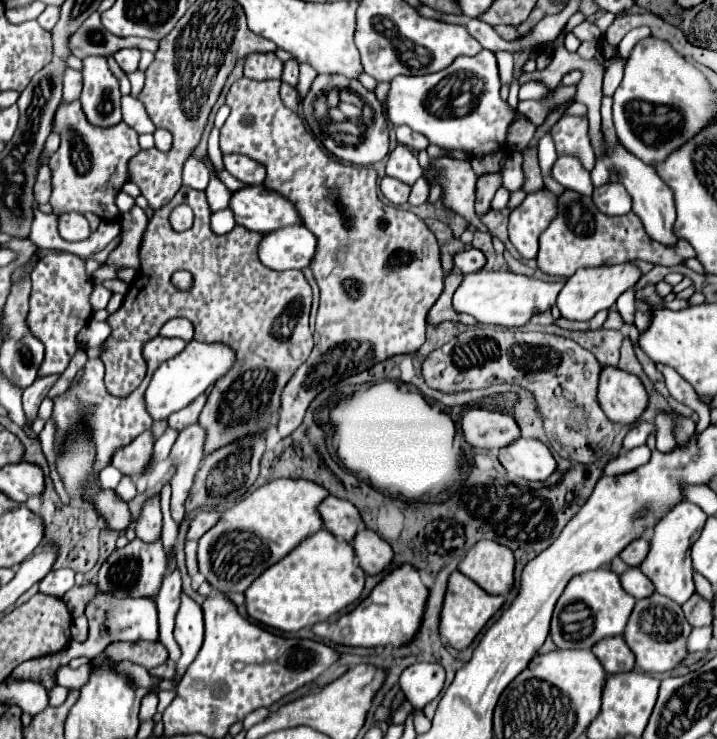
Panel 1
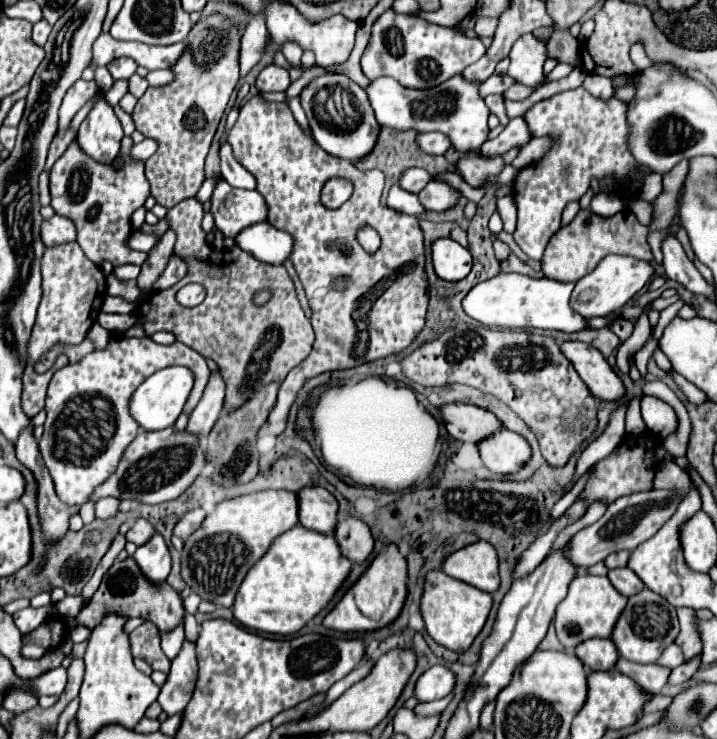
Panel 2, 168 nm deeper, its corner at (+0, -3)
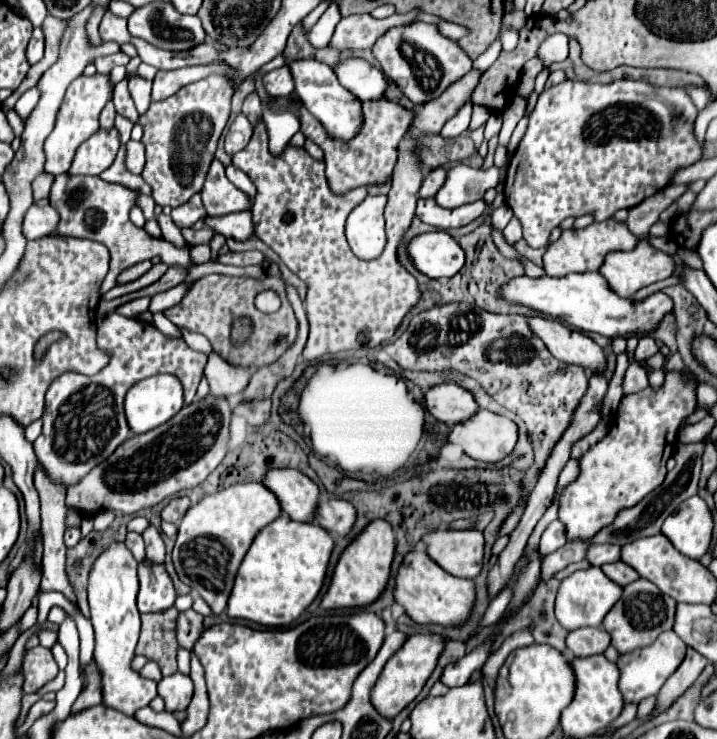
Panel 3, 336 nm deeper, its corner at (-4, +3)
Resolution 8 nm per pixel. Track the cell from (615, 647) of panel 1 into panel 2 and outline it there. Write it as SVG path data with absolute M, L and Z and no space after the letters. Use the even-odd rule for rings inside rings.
M590 638L588 642L576 646L574 654L580 658L586 670L610 670L618 658L616 646L612 646L608 638Z

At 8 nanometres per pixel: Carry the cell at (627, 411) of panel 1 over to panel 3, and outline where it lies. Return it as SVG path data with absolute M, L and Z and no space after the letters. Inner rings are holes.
M530 318L532 330L544 340L554 358L564 364L582 366L588 374L600 374L606 368L604 350L584 332L572 330L560 322Z

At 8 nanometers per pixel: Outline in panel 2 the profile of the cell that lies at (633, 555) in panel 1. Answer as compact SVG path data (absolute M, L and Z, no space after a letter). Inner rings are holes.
M628 550L614 552L614 554L610 554L608 558L604 558L604 564L606 564L606 568L622 568L622 566L626 566L628 556L630 556Z

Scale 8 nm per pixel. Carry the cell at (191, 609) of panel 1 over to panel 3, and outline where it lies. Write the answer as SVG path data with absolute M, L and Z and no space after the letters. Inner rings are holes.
M182 672L164 676L158 682L158 694L164 698L168 712L186 710L186 706L192 700L192 692L194 692L194 682L188 674L182 674Z

